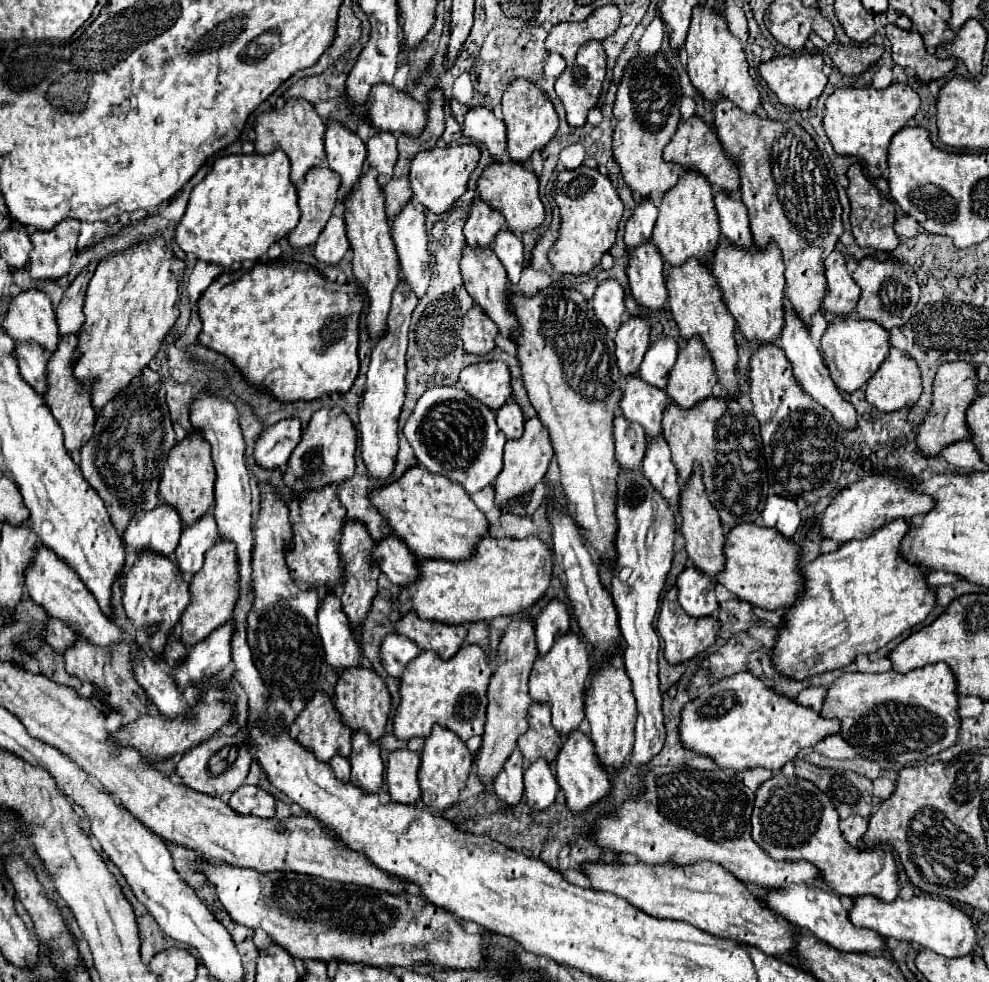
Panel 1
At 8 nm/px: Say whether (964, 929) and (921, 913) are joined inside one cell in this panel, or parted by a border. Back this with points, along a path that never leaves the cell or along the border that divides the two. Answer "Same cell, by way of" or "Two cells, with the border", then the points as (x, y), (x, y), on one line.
Same cell, by way of (943, 928)

